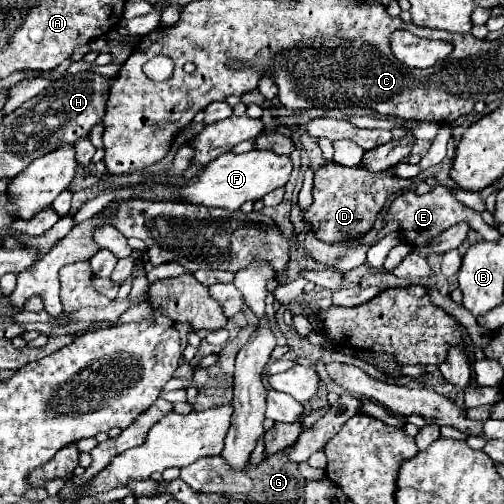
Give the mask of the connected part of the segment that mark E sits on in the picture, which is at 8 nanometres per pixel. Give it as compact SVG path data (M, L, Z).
M435 186L429 194L423 194L423 196L417 196L413 190L407 190L405 194L401 194L399 198L393 200L393 204L390 205L385 220L399 220L401 222L401 232L403 232L403 238L407 244L411 246L425 246L431 238L435 238L439 232L447 230L449 226L453 224L459 224L459 222L467 222L473 230L477 230L485 240L489 242L497 242L501 238L501 232L487 226L481 218L479 212L459 204L451 192L445 188L445 186Z

